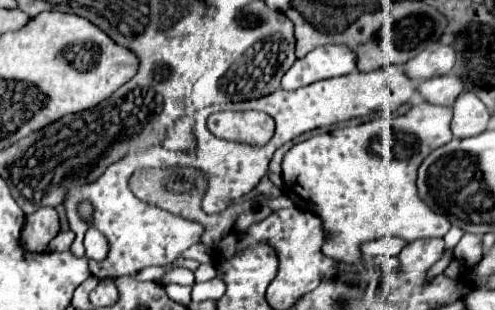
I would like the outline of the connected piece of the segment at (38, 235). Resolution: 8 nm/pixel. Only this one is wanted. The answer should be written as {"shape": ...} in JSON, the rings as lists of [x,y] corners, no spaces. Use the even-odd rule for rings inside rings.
{"shape":[[[41,207],[33,215],[25,217],[25,227],[21,233],[23,249],[31,253],[45,251],[47,243],[59,231],[59,217],[53,207]]]}

